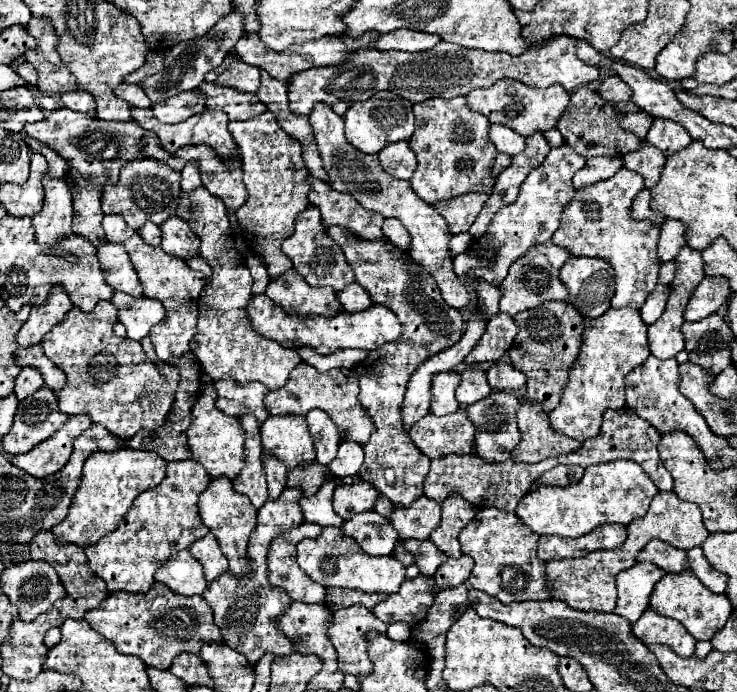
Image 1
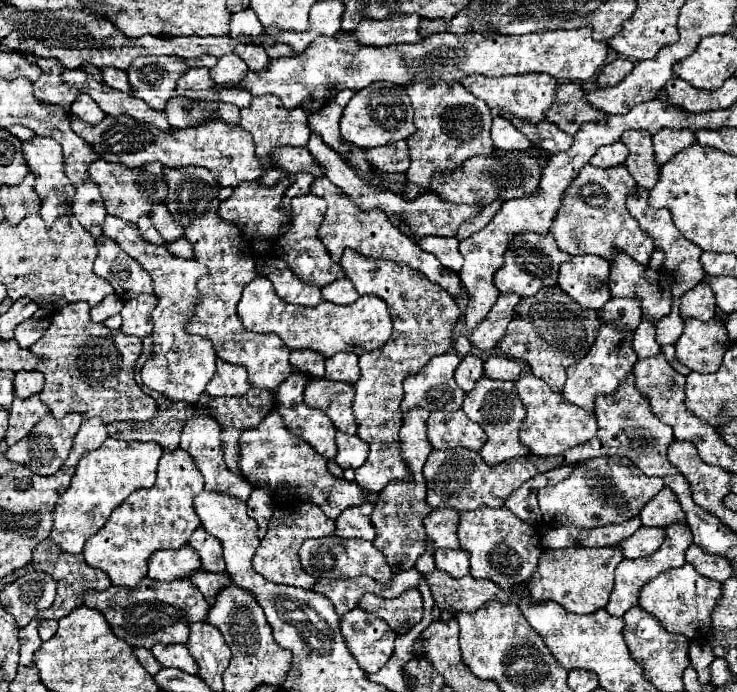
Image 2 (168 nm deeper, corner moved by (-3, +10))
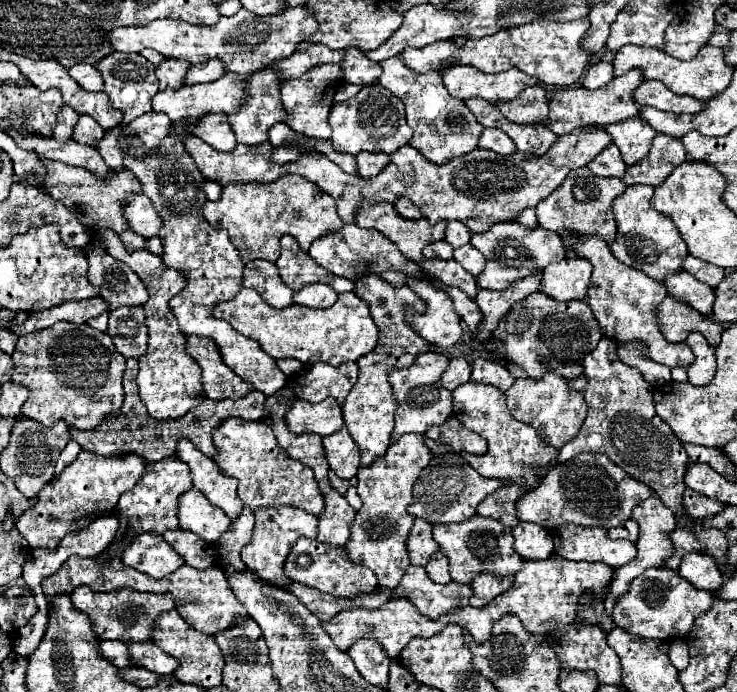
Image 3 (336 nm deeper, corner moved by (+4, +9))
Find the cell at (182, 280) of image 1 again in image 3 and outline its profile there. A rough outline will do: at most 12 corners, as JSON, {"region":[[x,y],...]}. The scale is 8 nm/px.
{"region":[[100,229],[108,253],[144,281],[148,349],[140,399],[154,419],[176,419],[204,399],[168,301],[182,271],[146,249],[128,253]]}

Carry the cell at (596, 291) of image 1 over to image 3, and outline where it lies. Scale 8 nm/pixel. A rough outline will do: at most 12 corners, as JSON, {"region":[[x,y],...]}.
{"region":[[566,255],[542,273],[556,301],[586,299],[592,263]]}

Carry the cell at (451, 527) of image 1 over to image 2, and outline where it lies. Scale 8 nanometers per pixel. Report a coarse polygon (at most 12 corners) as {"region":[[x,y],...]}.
{"region":[[431,510],[423,520],[433,548],[457,548],[455,510]]}

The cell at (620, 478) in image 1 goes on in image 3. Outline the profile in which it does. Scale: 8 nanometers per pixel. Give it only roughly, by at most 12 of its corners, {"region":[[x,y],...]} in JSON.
{"region":[[600,453],[556,463],[518,519],[618,527],[652,495]]}

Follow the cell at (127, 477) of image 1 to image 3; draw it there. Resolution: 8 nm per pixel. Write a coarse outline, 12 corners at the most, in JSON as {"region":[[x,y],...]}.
{"region":[[80,451],[18,519],[56,551],[112,513],[146,471],[138,455]]}

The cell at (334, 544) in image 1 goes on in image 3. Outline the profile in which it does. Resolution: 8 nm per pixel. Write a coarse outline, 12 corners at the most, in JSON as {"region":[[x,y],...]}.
{"region":[[300,537],[284,573],[334,597],[370,593],[376,575],[344,547]]}

